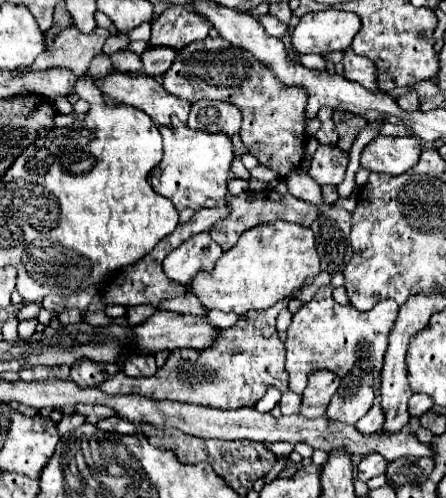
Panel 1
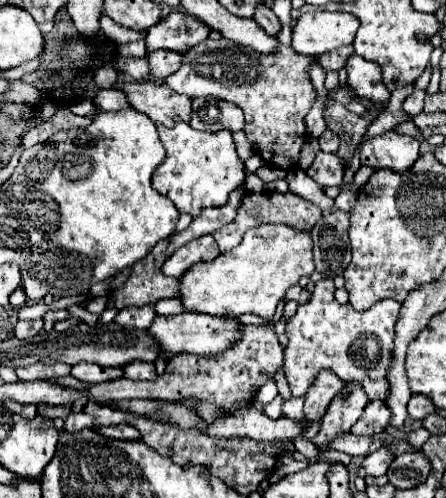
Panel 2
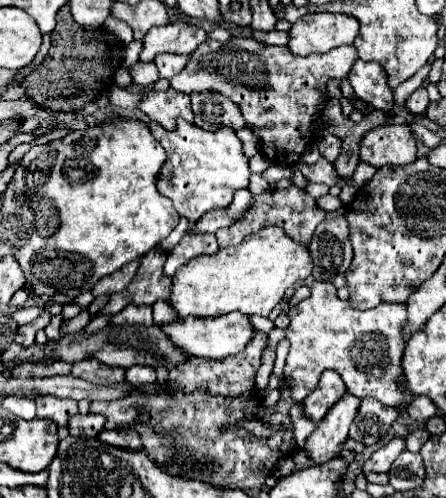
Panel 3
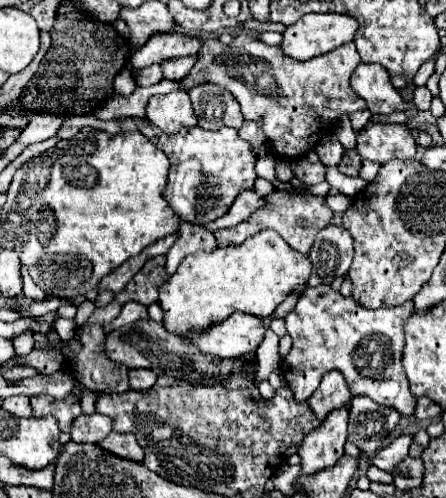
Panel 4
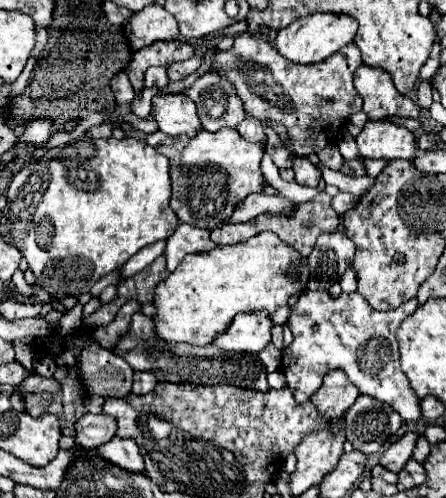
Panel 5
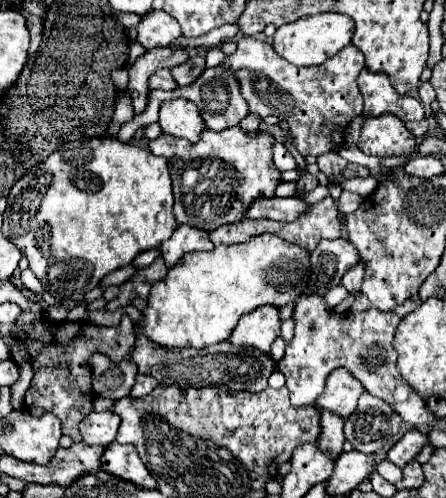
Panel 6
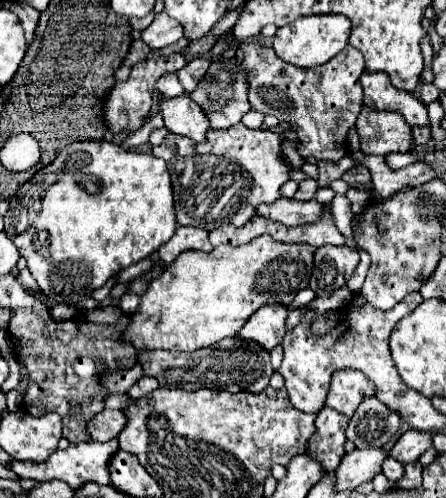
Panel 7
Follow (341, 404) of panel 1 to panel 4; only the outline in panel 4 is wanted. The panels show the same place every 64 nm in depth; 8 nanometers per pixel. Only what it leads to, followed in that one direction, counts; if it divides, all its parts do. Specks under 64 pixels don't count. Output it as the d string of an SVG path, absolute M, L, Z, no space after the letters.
M344 404L342 408L332 410L332 414L326 416L318 428L306 434L302 446L298 448L302 458L302 474L310 476L318 470L330 468L344 454L348 416L350 404Z

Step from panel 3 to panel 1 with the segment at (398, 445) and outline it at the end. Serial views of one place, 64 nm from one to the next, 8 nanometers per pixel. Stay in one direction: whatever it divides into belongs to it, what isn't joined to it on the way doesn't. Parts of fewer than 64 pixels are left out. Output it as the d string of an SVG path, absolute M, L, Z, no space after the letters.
M368 454L362 458L362 462L358 464L358 480L368 482L374 476L380 476L386 472L386 460L380 454Z

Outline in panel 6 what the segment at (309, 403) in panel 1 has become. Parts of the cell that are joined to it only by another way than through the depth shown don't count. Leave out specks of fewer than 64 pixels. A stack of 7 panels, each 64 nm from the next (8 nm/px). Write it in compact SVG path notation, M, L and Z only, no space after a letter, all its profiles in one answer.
M344 368L334 370L334 372L330 372L330 376L326 380L324 392L316 400L316 406L320 410L328 410L340 418L348 418L354 412L356 402L362 392L364 392L362 384L358 384L358 380L348 370L344 370Z

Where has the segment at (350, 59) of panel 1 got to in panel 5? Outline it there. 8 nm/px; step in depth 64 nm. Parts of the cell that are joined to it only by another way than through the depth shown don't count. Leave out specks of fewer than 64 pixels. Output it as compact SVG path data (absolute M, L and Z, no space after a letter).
M360 66L354 74L354 88L358 90L358 94L364 98L364 112L368 114L370 120L382 120L386 116L406 116L406 118L418 118L420 114L420 106L416 102L412 102L408 98L406 104L406 96L402 96L400 92L396 92L392 78L388 76L388 72L380 70L380 68L372 68L372 66Z

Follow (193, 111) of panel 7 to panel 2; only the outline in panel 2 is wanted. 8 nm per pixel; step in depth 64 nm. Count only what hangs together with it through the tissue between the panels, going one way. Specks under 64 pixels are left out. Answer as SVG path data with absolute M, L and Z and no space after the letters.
M122 80L122 92L134 110L140 110L156 124L170 128L174 120L190 122L190 98L172 92L166 84L156 84L154 80Z

